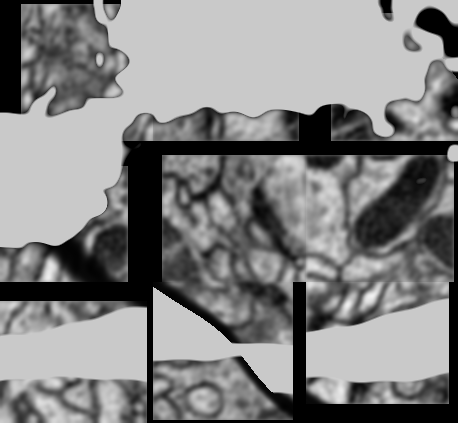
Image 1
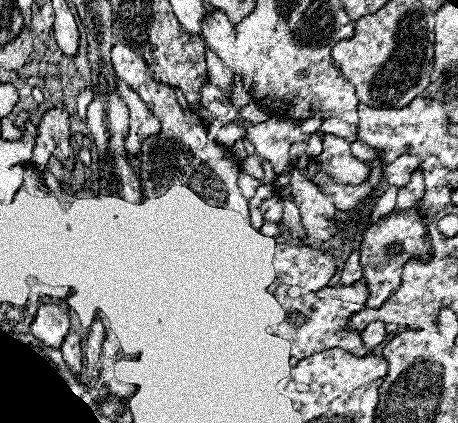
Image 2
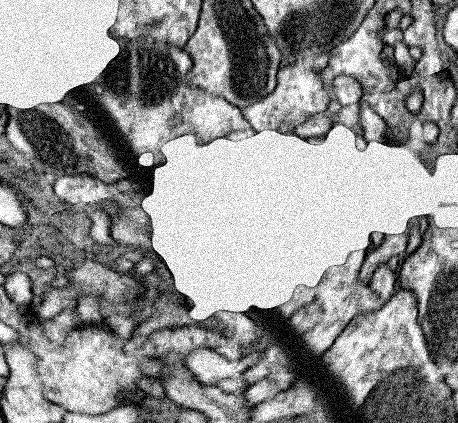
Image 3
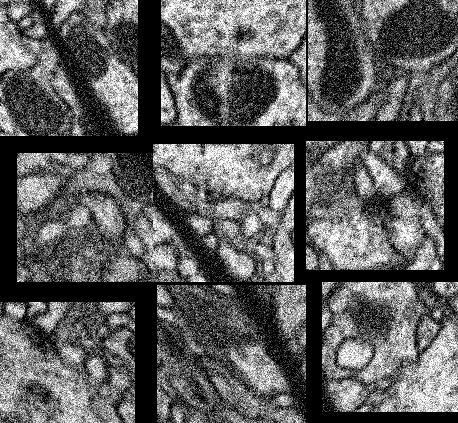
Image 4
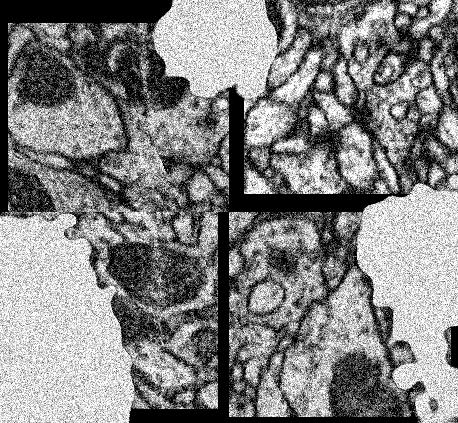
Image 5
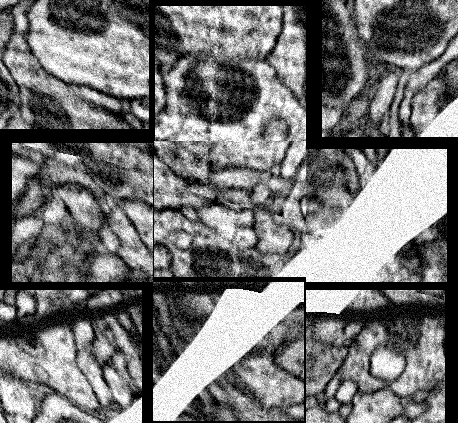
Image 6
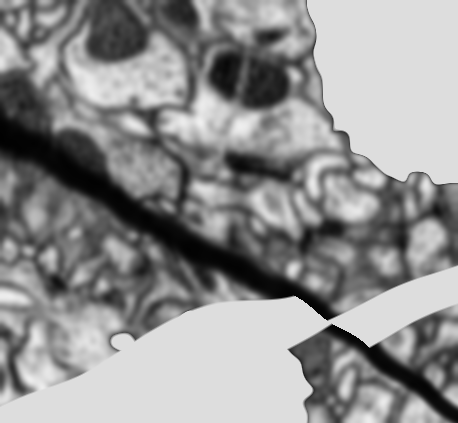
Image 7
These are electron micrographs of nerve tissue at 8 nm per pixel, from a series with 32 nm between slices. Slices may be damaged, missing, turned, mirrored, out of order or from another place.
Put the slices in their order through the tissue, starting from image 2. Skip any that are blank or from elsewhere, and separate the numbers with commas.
2, 3, 7, 1, 5, 4, 6

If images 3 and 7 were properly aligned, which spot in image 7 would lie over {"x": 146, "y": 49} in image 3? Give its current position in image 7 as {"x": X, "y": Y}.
{"x": 260, "y": 57}

